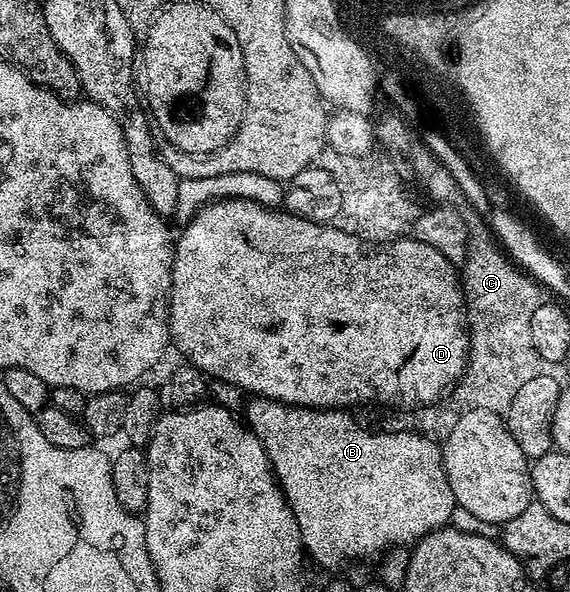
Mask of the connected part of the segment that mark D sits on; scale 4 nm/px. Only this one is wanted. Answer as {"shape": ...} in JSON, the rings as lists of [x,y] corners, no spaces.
{"shape":[[[218,198],[215,202],[208,202],[205,206],[200,207],[195,216],[183,223],[181,230],[184,231],[181,232],[180,238],[178,234],[172,251],[172,283],[168,297],[168,332],[174,346],[177,346],[188,357],[185,359],[191,365],[197,366],[209,379],[221,378],[222,381],[229,382],[230,385],[237,386],[240,390],[245,390],[248,396],[269,398],[275,402],[284,402],[288,406],[332,406],[332,402],[364,402],[365,400],[404,402],[404,406],[408,406],[408,402],[429,402],[432,398],[436,398],[436,394],[440,394],[440,390],[444,390],[444,386],[448,386],[448,382],[452,382],[452,378],[456,378],[456,374],[460,374],[460,366],[464,367],[466,361],[464,357],[467,347],[466,307],[457,267],[453,266],[438,248],[434,248],[428,243],[422,243],[412,238],[393,238],[392,241],[383,244],[365,244],[355,233],[347,234],[346,231],[339,230],[338,226],[311,222],[296,214],[289,213],[284,208],[263,206],[260,202],[251,202],[249,198]]]}

